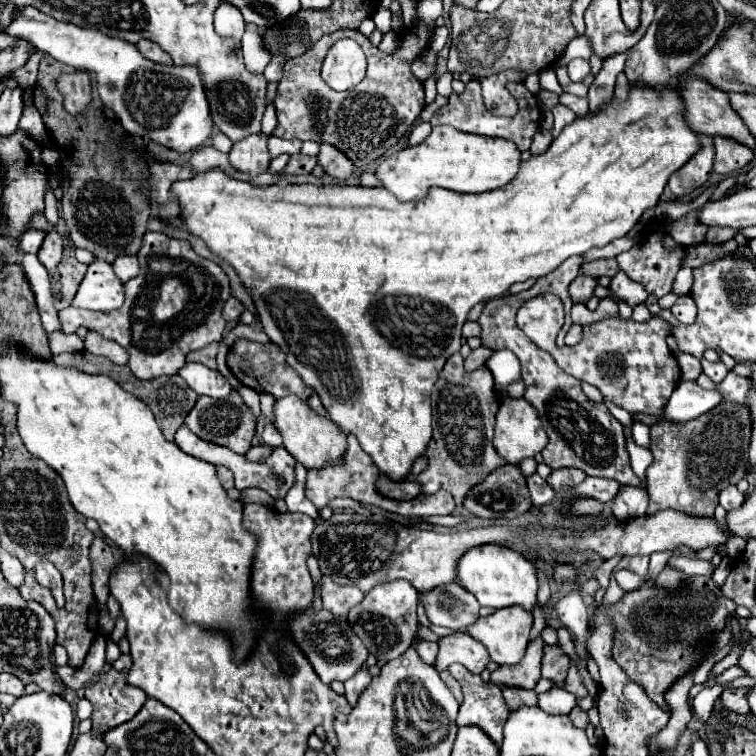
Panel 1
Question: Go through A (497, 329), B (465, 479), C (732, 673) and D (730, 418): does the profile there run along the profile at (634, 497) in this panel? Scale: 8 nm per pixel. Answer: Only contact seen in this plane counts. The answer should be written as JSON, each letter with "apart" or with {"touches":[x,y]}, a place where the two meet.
{"A":{"touches":[630,485]},"B":"apart","C":"apart","D":{"touches":[647,500]}}

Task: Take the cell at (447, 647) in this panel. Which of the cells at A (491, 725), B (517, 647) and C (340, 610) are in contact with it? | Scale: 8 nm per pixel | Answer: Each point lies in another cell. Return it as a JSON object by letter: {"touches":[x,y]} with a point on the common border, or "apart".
{"A":{"touches":[465,667]},"B":{"touches":[482,644]},"C":"apart"}

